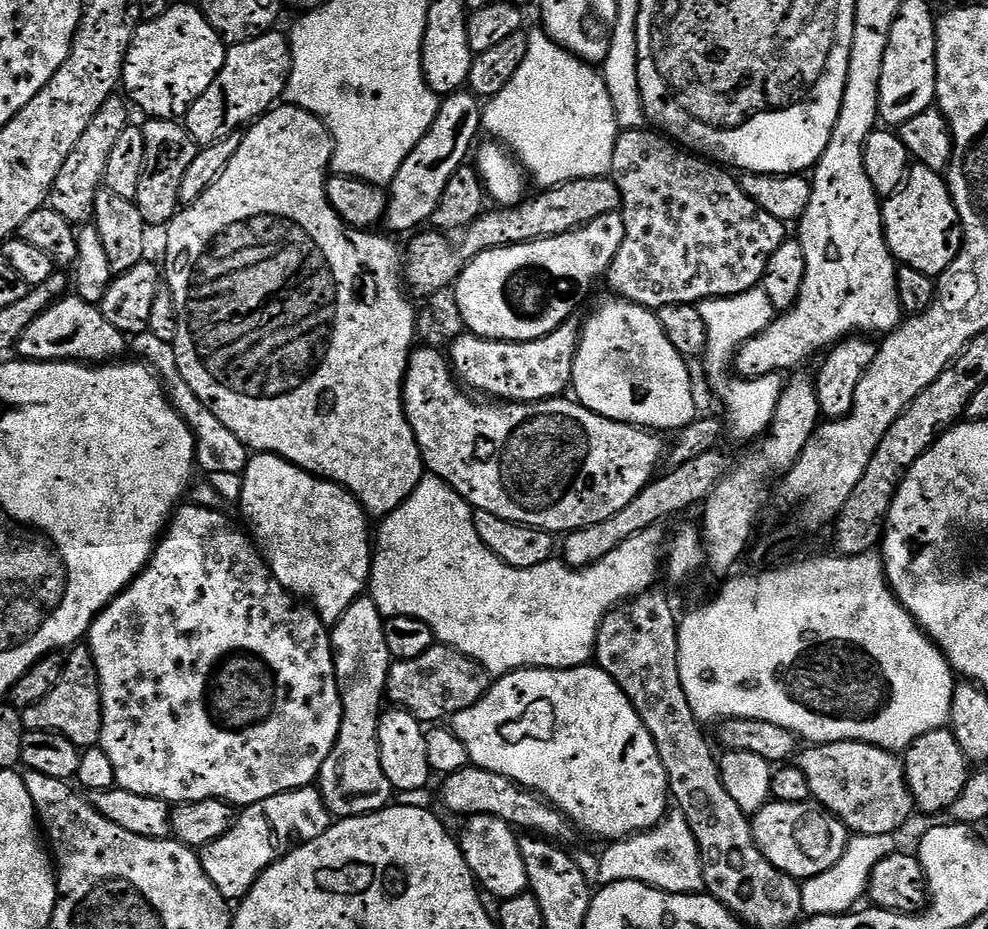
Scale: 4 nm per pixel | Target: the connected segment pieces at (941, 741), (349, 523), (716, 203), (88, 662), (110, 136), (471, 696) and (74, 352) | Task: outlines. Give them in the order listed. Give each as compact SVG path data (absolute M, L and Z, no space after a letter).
M945 726L930 734L922 734L902 753L904 782L908 785L908 795L915 807L924 812L940 812L951 809L962 790L968 784L969 761L964 759L951 728Z
M253 455L242 480L240 512L274 578L315 608L323 624L336 624L370 584L374 544L364 508L339 484L303 472L280 456Z
M624 130L616 137L614 146L610 179L620 191L620 206L624 218L624 237L622 246L618 246L618 254L614 254L614 260L610 262L606 273L606 281L613 288L615 295L621 300L629 300L632 304L641 304L643 308L658 310L662 306L671 304L699 305L701 300L717 300L719 296L737 296L757 287L763 281L764 271L778 246L782 246L786 239L785 221L766 214L747 194L740 188L737 177L727 167L721 166L707 158L701 158L685 150L681 145L673 142L667 135L659 131L649 130Z
M76 646L67 653L62 678L38 702L23 709L25 729L29 732L53 732L70 738L78 749L95 748L102 734L102 706L100 705L100 683L98 670L94 666L92 651L87 646Z
M113 94L101 106L98 114L94 114L90 126L86 126L82 138L78 138L78 142L70 150L70 156L62 162L62 168L58 170L58 176L52 183L52 193L48 196L48 204L62 218L69 220L73 226L84 226L92 220L94 198L98 198L98 194L102 190L106 162L110 159L110 150L114 147L118 134L122 134L122 130L129 127L129 105L123 99L121 100L119 100L119 95Z
M434 646L430 650L426 650L426 654L418 654L418 658L397 660L393 663L392 669L388 672L386 700L389 705L404 708L410 714L414 714L414 718L418 718L421 722L440 722L443 721L440 720L443 716L451 718L462 710L474 706L484 697L489 687L490 677L477 660L471 660L469 656L463 656L453 648Z
M65 294L52 301L52 304L18 338L15 355L22 360L38 362L75 362L89 366L99 366L116 362L126 352L126 337L117 330L102 314L99 306L86 302L81 296Z

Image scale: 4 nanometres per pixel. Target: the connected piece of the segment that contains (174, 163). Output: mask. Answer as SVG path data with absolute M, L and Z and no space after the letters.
M148 118L145 121L142 127L146 142L146 162L142 162L142 178L138 178L138 194L135 202L145 225L161 224L164 226L176 217L177 212L181 211L182 174L186 174L190 162L194 162L198 145L196 139L184 129L179 119Z

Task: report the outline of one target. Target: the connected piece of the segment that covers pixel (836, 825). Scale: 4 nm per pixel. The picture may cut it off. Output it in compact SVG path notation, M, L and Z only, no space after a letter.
M772 800L754 813L750 820L752 837L761 854L775 868L782 870L793 880L803 882L830 870L844 853L850 833L842 821L833 819L819 806L808 809L807 803L787 804Z

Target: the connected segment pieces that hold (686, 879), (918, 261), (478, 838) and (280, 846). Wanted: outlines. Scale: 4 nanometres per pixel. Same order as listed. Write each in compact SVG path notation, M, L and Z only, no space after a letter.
M678 810L669 811L656 827L647 832L637 832L635 836L609 843L605 848L608 849L601 854L600 865L596 868L601 885L633 880L662 892L700 894L705 891L698 844L690 834L686 818Z
M924 164L909 167L903 186L883 201L884 237L888 250L903 267L939 278L960 253L960 219L945 177Z
M474 816L467 821L464 833L459 833L458 843L466 858L466 866L485 893L497 896L503 902L528 891L526 866L522 863L520 841L511 824L493 816Z
M316 786L298 788L295 792L274 794L262 802L254 802L235 817L232 827L223 832L214 842L199 849L200 866L206 878L218 886L218 890L229 902L243 900L254 886L257 878L272 863L297 845L310 842L321 836L330 823L328 807Z

